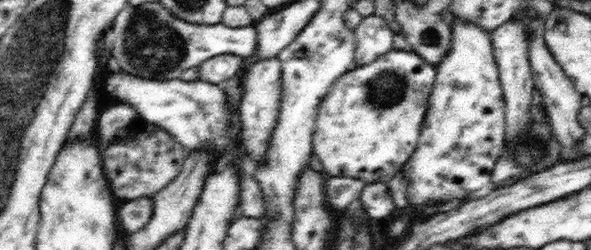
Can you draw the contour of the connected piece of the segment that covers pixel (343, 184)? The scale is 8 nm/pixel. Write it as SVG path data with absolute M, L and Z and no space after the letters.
M331 175L325 177L324 185L326 204L334 211L349 206L355 198L359 198L361 190L367 186L363 180Z

